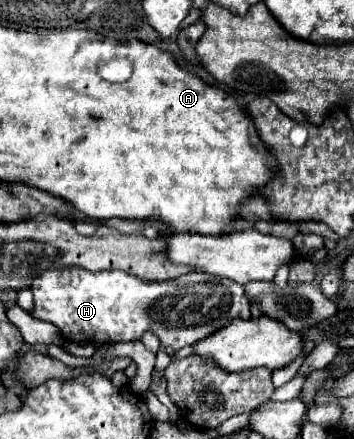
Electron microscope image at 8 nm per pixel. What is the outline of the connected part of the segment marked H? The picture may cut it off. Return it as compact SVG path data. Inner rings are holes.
M68 266L68 268L62 268L62 270L46 270L42 272L30 286L32 294L34 294L34 310L30 312L34 318L38 320L44 320L44 322L50 322L54 324L62 336L68 340L68 342L92 342L92 344L108 344L108 342L134 342L134 340L140 340L142 334L146 330L152 330L158 338L160 338L160 344L166 346L166 348L174 348L174 350L180 350L188 344L194 344L198 340L204 340L208 338L210 334L214 334L216 330L228 326L228 322L232 322L234 318L242 318L242 320L248 320L252 318L250 316L250 300L246 298L246 292L244 292L244 286L240 286L238 282L230 282L228 278L220 278L220 276L214 276L214 274L206 274L206 272L192 272L192 274L186 274L184 278L176 278L176 280L164 280L164 282L144 282L136 276L130 276L130 274L124 274L122 270L102 270L102 272L90 272L90 270L84 270L80 266Z

